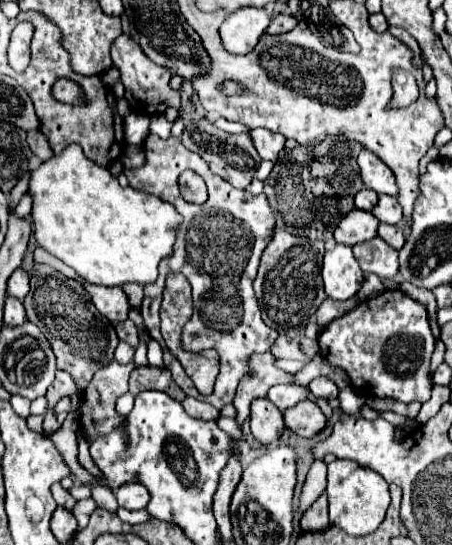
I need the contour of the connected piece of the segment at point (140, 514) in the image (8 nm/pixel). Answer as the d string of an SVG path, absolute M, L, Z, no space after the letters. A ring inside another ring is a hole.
M119 507L116 514L123 522L130 525L144 523L148 521L151 517L146 509L139 511L129 511L125 508Z

